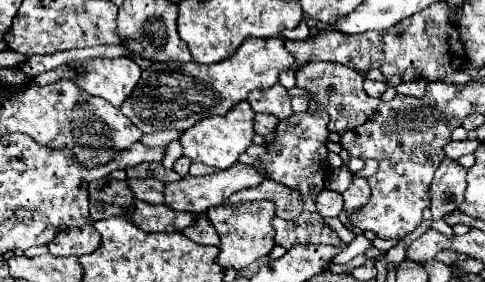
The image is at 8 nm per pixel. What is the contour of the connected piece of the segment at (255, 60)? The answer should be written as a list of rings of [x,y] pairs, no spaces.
[[[248,37],[248,41],[244,41],[232,57],[216,65],[200,65],[196,61],[152,63],[150,69],[142,71],[136,89],[120,111],[136,127],[140,127],[142,133],[154,133],[168,127],[186,131],[200,119],[212,115],[226,115],[232,107],[244,101],[250,91],[268,89],[276,85],[280,73],[284,69],[292,69],[292,65],[294,57],[284,49],[282,37]]]

